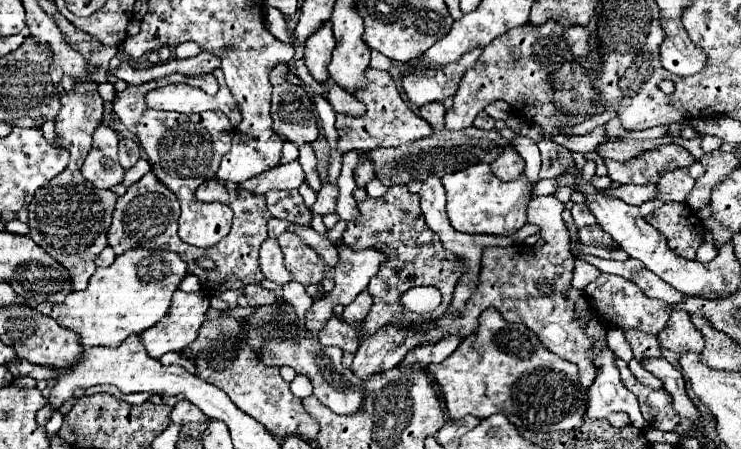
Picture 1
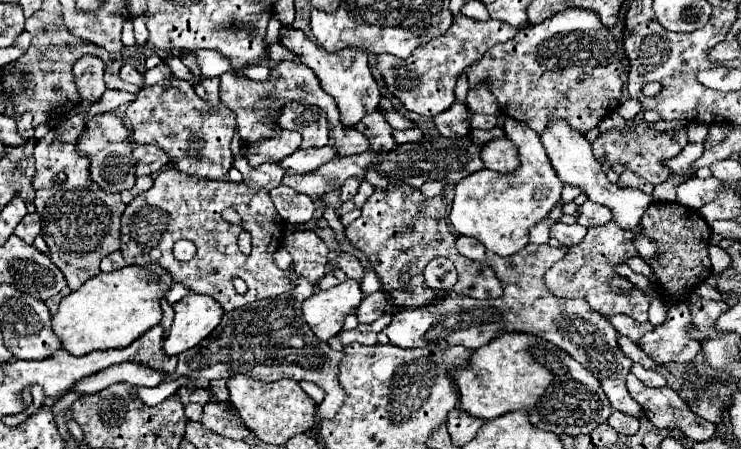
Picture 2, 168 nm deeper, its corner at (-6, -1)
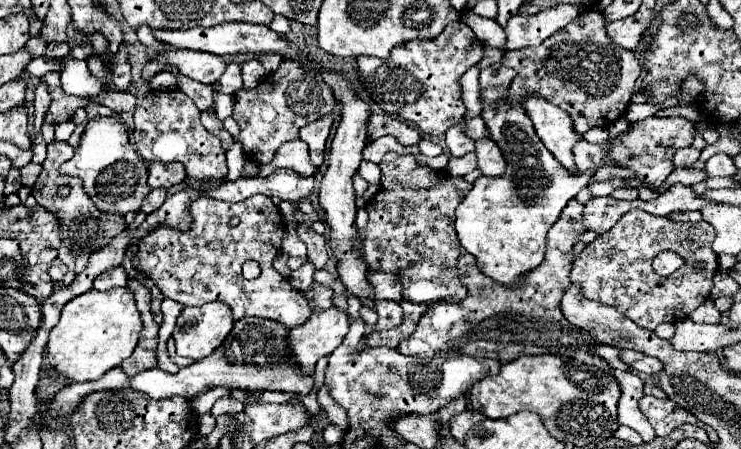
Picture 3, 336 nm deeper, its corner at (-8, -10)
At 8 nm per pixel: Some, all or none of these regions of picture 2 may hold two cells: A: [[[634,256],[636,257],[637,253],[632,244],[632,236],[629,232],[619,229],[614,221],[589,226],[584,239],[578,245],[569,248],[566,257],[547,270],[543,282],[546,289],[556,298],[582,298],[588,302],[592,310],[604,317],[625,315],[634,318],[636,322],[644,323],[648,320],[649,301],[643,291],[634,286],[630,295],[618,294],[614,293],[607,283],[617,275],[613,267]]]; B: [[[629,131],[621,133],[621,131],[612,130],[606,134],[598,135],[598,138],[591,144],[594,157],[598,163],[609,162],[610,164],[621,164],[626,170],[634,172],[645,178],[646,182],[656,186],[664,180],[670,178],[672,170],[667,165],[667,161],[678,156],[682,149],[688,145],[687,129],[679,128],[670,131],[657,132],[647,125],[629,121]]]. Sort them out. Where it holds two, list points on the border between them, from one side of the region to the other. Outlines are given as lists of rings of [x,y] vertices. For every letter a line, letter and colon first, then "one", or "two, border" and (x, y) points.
A: one
B: one

